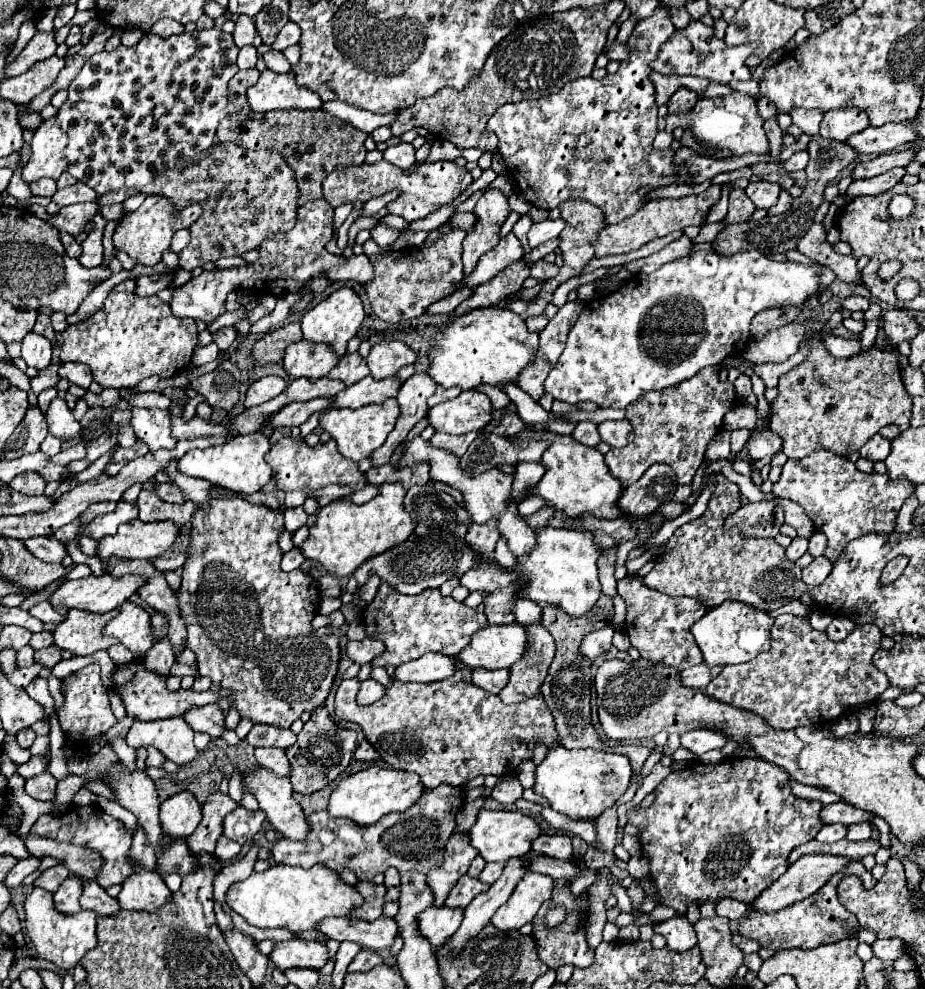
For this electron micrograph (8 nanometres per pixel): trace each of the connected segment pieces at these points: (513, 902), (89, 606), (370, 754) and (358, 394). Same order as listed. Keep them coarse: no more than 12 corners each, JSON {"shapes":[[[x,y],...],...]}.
{"shapes":[[[525,873],[489,923],[511,931],[551,899],[549,875]],[[105,573],[59,585],[53,607],[117,609],[143,585],[139,575]],[[361,741],[353,755],[357,761],[373,763],[379,759],[369,741]],[[371,375],[347,387],[333,407],[359,409],[397,397],[399,377]]]}

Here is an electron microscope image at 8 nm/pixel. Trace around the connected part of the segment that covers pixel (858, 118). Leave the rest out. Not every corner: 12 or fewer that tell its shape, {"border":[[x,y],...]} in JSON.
{"border":[[835,109],[823,115],[819,135],[845,141],[869,127],[861,109]]}

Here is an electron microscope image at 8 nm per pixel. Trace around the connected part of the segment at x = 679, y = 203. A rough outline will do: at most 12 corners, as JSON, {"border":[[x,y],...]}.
{"border":[[721,187],[649,201],[597,235],[595,257],[703,225]]}

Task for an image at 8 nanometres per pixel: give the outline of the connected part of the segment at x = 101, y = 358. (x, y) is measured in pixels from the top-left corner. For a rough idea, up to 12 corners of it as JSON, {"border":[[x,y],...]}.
{"border":[[111,293],[63,331],[63,361],[105,389],[191,363],[193,319]]}

